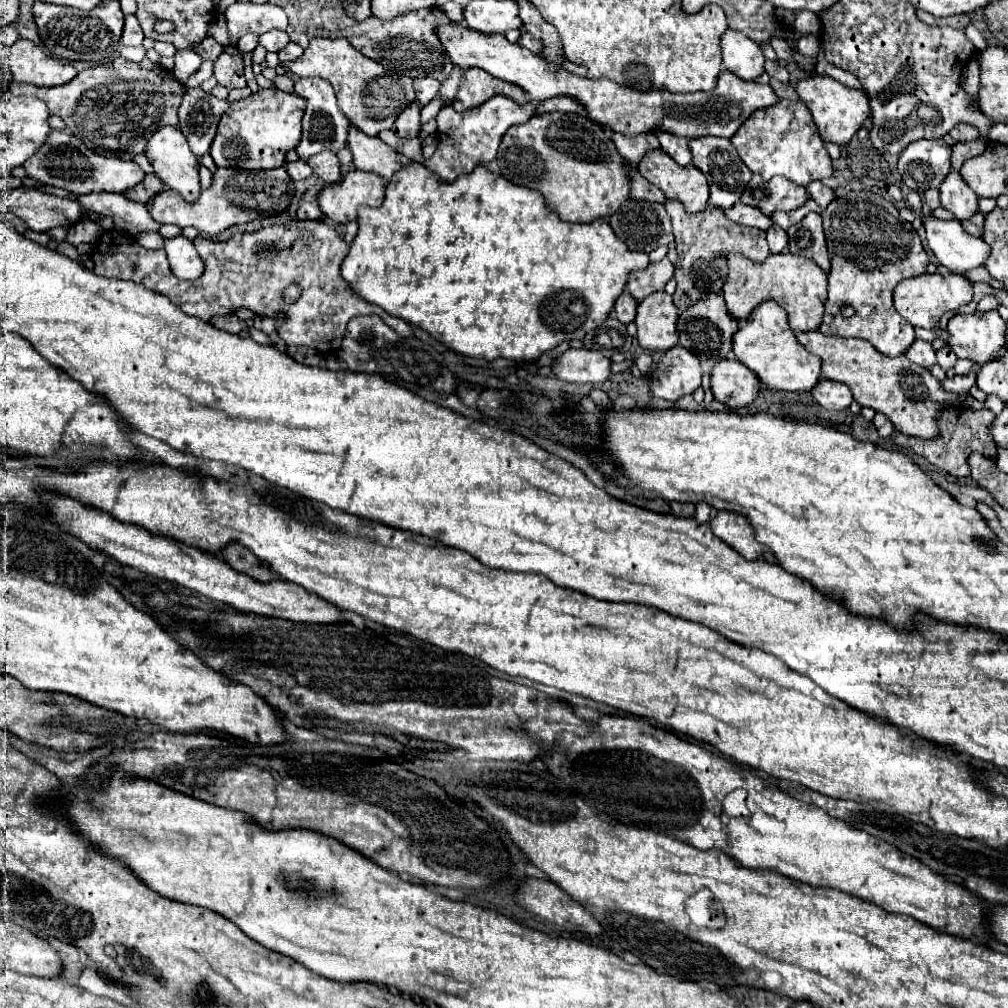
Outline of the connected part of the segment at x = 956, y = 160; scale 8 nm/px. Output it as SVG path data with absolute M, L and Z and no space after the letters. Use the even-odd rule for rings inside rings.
M975 139L975 141L969 141L969 143L955 143L951 147L951 151L953 151L951 153L951 167L955 171L959 171L961 165L963 165L963 161L981 155L985 149L987 149L987 143L983 139Z

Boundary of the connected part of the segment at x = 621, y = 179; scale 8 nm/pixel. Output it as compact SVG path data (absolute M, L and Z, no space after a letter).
M545 113L545 115L531 117L523 125L511 127L499 145L497 163L499 163L501 175L507 181L541 191L547 199L547 205L563 221L589 223L589 221L595 221L601 217L609 217L629 199L631 181L627 175L627 161L615 149L611 133L585 115Z

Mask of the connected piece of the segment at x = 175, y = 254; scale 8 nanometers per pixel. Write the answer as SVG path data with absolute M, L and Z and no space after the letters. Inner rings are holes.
M183 235L175 239L165 239L165 253L175 277L183 281L195 281L203 275L203 261L197 255L191 239Z

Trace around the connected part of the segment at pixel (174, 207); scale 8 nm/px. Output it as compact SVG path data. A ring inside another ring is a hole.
M283 167L269 171L243 171L243 169L217 169L213 175L213 185L201 191L195 203L183 201L179 193L165 189L149 205L149 213L159 223L173 223L183 227L195 227L199 233L215 237L225 229L241 223L255 221L259 217L273 217L289 209L295 197L295 187L291 177Z

